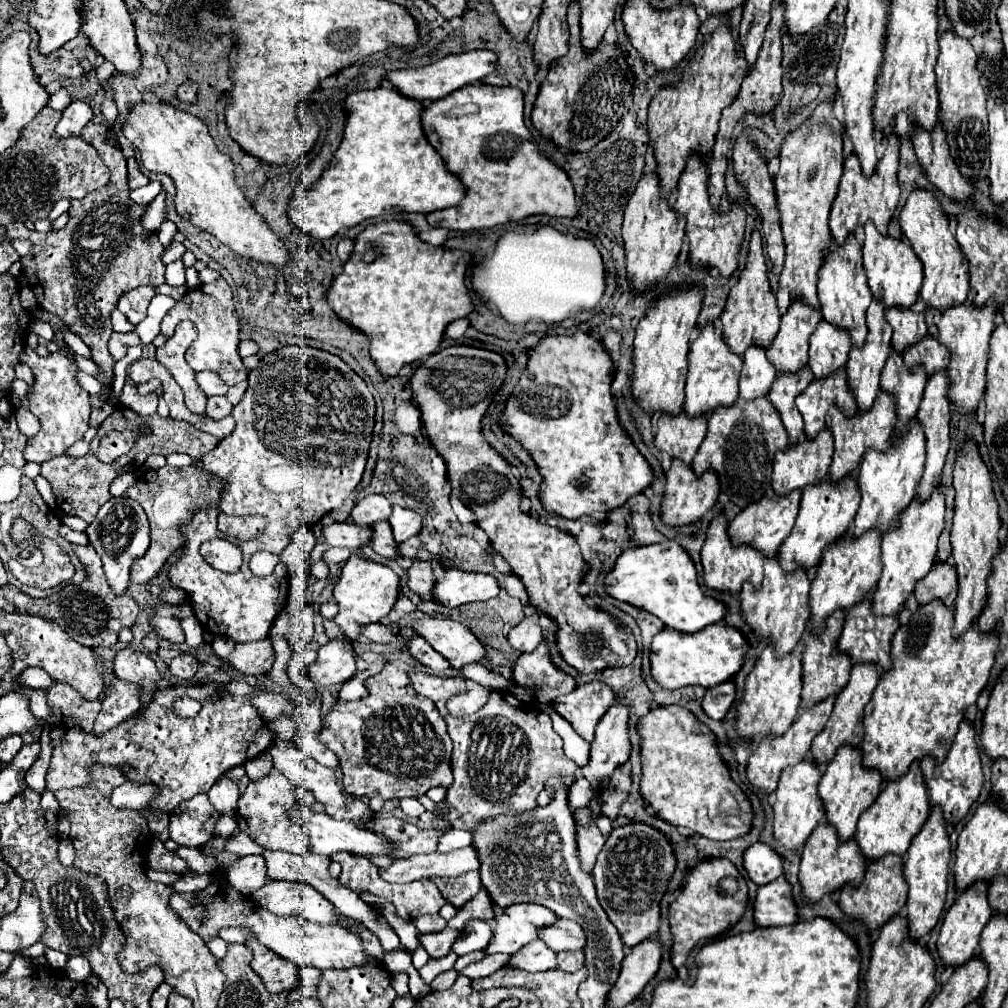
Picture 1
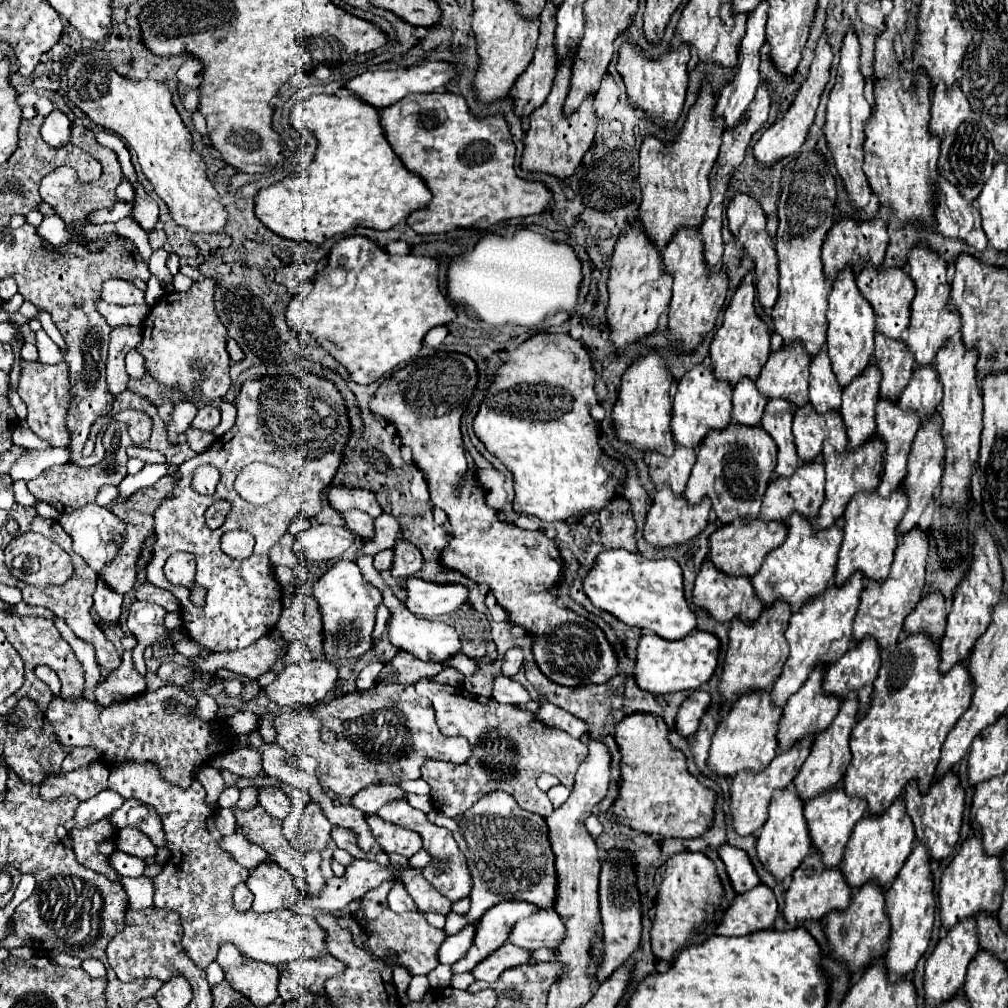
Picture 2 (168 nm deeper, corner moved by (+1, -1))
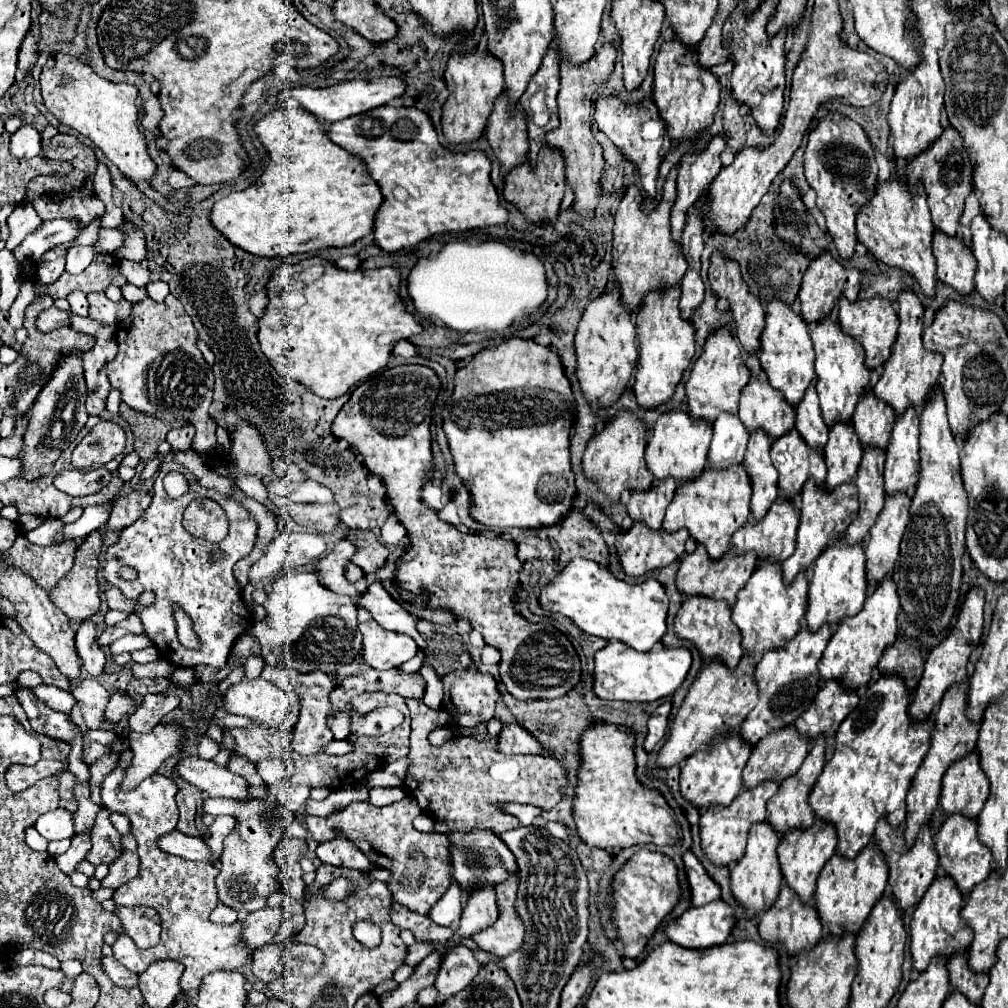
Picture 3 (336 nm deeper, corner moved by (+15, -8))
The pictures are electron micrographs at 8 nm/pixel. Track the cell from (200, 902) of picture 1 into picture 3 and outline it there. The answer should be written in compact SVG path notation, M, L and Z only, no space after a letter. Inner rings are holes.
M114 768L100 784L104 806L110 812L120 812L130 818L132 822L132 836L138 842L138 856L140 856L140 874L122 884L118 890L114 890L114 902L120 906L150 906L154 908L162 918L162 934L160 942L154 948L140 950L136 944L130 944L130 938L126 934L120 934L120 938L112 944L114 956L120 958L120 962L136 972L142 974L150 964L158 960L176 960L184 966L182 974L182 990L196 992L200 986L200 978L210 972L218 970L238 970L246 962L252 960L254 948L242 944L242 928L244 922L238 920L230 926L218 926L210 922L210 904L218 904L218 890L216 890L216 876L220 872L218 866L206 864L206 862L194 862L184 860L180 856L168 854L158 846L158 840L164 834L170 834L176 830L178 824L178 806L176 806L176 792L178 786L172 782L172 778L162 774L152 774L152 778L144 778L134 790L122 790L126 770Z

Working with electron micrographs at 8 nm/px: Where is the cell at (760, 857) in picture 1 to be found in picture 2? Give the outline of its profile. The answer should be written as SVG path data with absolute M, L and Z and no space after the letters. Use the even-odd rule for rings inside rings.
M720 845L718 857L724 861L726 875L728 875L732 889L736 893L748 891L750 887L756 887L760 883L748 855L742 849L736 849L736 847L730 847L730 845Z

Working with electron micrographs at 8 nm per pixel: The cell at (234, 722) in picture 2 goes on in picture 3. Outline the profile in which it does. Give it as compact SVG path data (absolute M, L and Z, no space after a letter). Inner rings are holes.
M202 736L202 742L200 742L200 746L198 746L198 754L200 754L200 758L204 758L204 760L212 760L218 752L220 752L218 742L212 740L210 736Z

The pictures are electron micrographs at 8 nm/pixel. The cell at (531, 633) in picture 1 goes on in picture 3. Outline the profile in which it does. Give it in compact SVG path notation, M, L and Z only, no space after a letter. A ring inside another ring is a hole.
M468 668L446 674L442 682L450 694L448 698L460 726L476 726L478 722L488 722L494 716L494 704L500 698L494 676Z

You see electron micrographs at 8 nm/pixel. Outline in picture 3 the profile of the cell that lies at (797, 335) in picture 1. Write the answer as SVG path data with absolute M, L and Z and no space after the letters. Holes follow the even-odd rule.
M752 378L742 388L738 416L748 432L764 428L772 438L778 438L794 428L796 410L768 380Z

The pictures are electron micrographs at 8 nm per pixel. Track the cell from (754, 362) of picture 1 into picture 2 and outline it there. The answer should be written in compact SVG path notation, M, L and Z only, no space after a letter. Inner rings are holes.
M742 379L732 395L732 423L746 427L760 425L766 403L768 401L758 393L754 381Z

